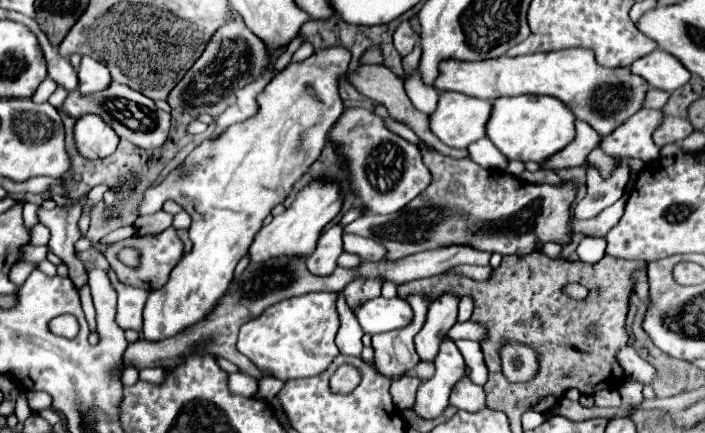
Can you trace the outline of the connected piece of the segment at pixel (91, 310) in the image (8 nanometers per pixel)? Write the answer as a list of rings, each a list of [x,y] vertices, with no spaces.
[[[88,284],[80,289],[79,295],[82,309],[88,322],[90,331],[95,332],[97,331],[96,312],[92,301],[90,287]]]

